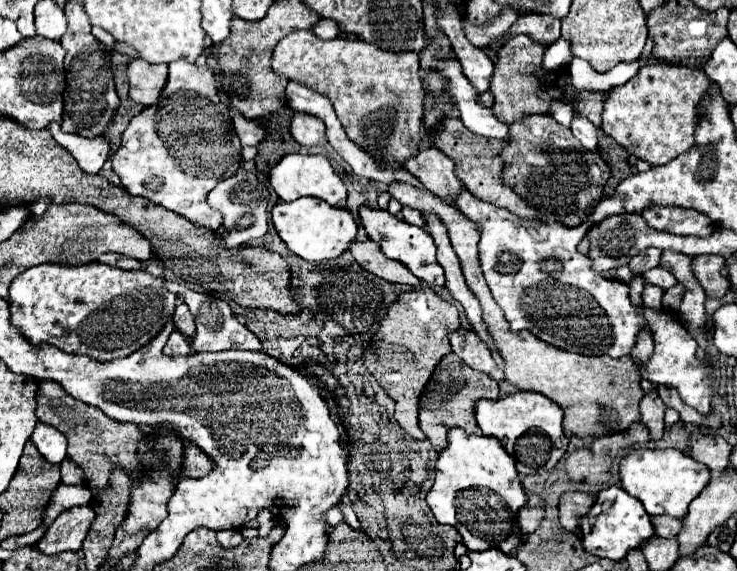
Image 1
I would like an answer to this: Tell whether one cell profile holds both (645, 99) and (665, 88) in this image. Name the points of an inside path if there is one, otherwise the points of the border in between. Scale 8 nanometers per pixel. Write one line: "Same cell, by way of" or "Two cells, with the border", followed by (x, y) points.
Same cell, by way of (643, 94)

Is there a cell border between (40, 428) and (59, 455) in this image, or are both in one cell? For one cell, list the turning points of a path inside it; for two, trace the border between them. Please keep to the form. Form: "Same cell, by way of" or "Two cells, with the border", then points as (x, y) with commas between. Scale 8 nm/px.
Same cell, by way of (49, 435)

